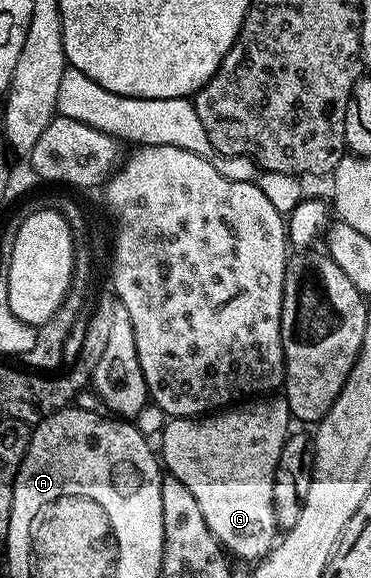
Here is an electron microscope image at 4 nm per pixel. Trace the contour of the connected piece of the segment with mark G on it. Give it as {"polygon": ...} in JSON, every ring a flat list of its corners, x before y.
{"polygon":[[272,395,199,417,173,417,160,437,158,453,163,468,186,483,194,499,198,499,198,508,212,536,241,562,259,561,278,540,272,506,274,473,290,434,288,421,288,402,283,396]]}

